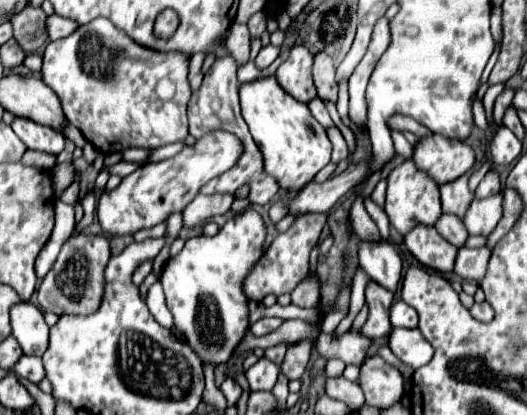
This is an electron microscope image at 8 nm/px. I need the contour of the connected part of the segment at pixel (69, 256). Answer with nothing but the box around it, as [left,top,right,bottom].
[39,235,111,315]

